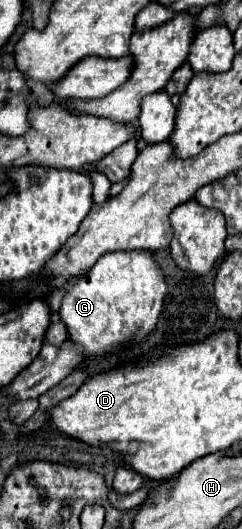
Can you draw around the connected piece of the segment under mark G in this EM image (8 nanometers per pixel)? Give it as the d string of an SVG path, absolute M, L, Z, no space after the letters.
M109 252L97 260L85 278L67 290L61 302L61 320L69 330L69 338L83 346L87 358L103 356L109 348L123 346L135 336L145 338L157 324L165 294L165 274L153 260L153 252Z

